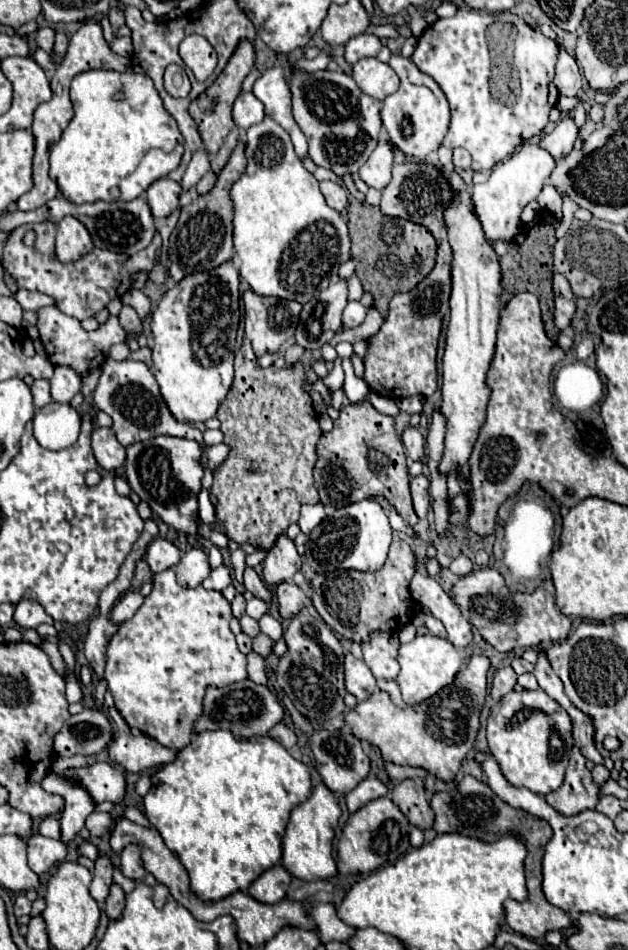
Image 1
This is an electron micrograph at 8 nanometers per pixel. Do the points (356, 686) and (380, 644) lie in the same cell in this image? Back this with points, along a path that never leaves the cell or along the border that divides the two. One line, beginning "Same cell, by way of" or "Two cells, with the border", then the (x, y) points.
Two cells, with the border (360, 657), (365, 662), (365, 665), (369, 667), (371, 673), (373, 673), (376, 680)

